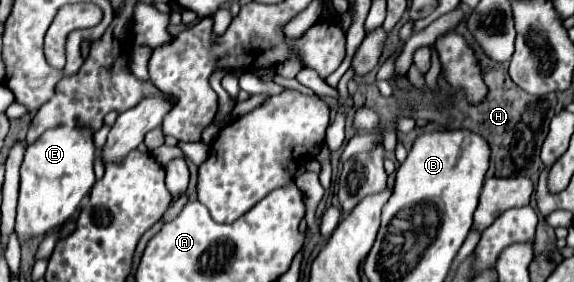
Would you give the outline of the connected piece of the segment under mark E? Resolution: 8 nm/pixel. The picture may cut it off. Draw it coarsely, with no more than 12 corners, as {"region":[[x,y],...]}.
{"region":[[50,129],[20,167],[16,235],[46,235],[96,181],[92,133]]}

